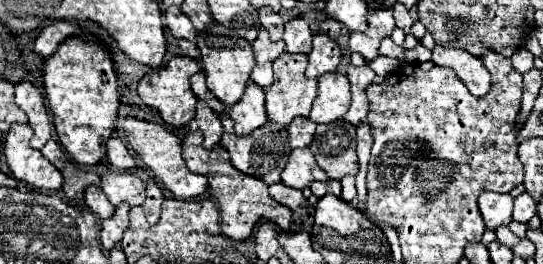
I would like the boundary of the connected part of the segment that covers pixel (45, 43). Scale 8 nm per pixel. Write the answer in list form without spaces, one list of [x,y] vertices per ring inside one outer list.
[[[66,20],[54,22],[40,30],[40,34],[34,40],[34,52],[48,58],[58,48],[60,42],[64,42],[68,36],[80,36],[80,34],[82,34],[82,30],[78,26],[68,24]]]

